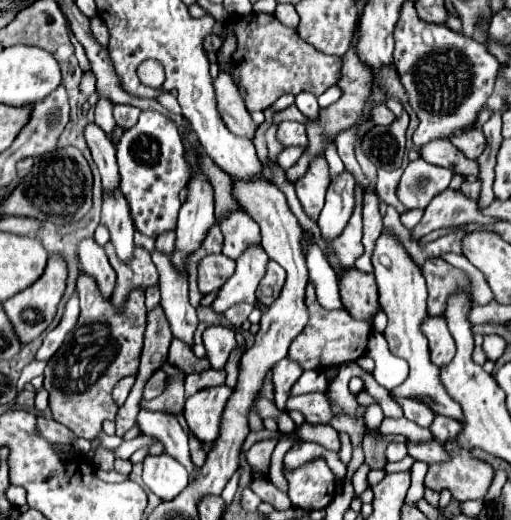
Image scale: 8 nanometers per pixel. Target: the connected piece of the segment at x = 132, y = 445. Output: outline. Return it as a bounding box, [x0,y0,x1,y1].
[113,435,157,459]

